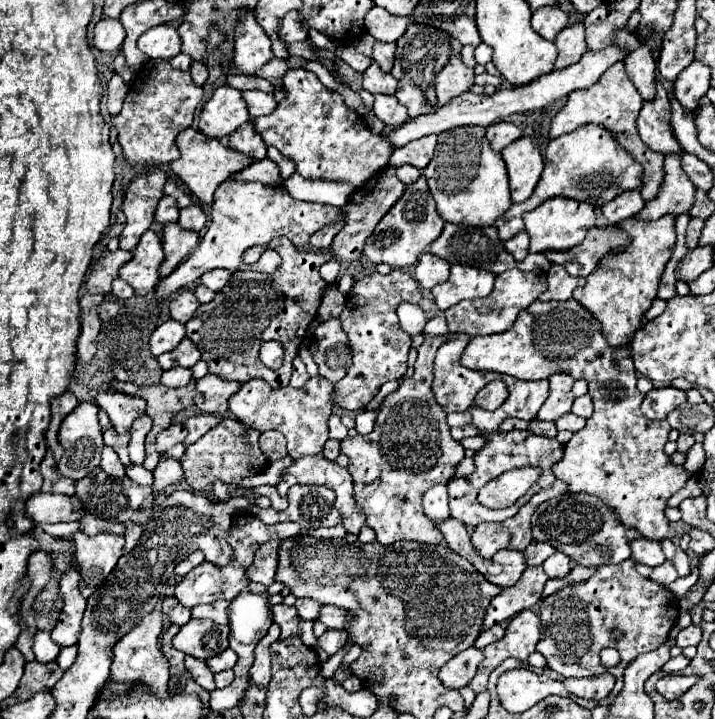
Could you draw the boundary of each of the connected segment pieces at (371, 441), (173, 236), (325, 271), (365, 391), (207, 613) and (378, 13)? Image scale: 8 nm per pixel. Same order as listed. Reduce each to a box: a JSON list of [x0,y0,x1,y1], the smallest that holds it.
[[341,334,465,546],[159,224,199,278],[320,258,339,283],[333,268,421,410],[191,602,229,624],[365,6,411,42]]

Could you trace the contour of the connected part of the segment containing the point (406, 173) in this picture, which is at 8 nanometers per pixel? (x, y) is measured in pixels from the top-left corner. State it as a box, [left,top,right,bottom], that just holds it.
[397,164,421,184]

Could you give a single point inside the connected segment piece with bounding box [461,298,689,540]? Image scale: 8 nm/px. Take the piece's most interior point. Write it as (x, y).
(618, 456)

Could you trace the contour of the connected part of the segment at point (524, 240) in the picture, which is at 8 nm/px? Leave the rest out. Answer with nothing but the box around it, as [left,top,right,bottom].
[505,232,529,260]

